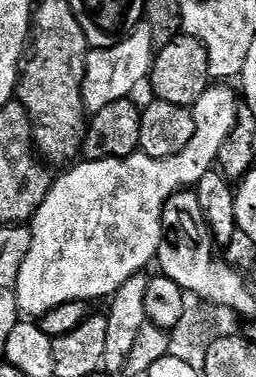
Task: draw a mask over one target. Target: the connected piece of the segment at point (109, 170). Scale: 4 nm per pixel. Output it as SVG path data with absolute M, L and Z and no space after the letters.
M211 84L204 96L194 102L192 109L196 132L192 140L188 140L188 148L176 152L174 158L150 158L139 152L129 158L109 158L99 162L82 160L62 172L67 174L53 179L44 204L40 204L29 223L32 248L28 248L24 264L20 264L16 296L18 309L27 319L42 318L52 312L52 308L60 308L60 304L89 303L90 298L109 299L126 281L143 273L147 269L145 266L157 259L164 204L178 191L197 186L200 176L215 169L220 144L224 144L224 139L228 137L228 132L232 132L238 119L240 98L228 87L226 84Z

